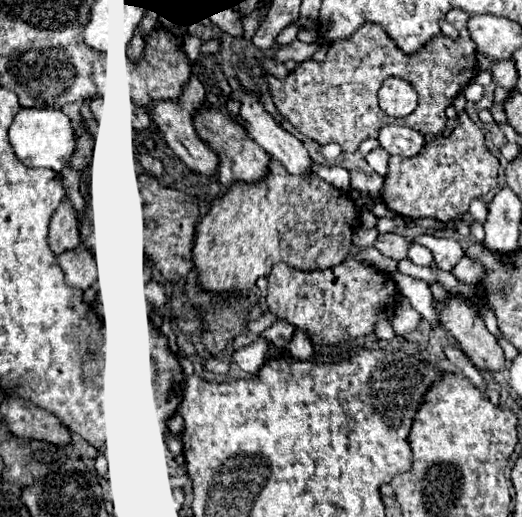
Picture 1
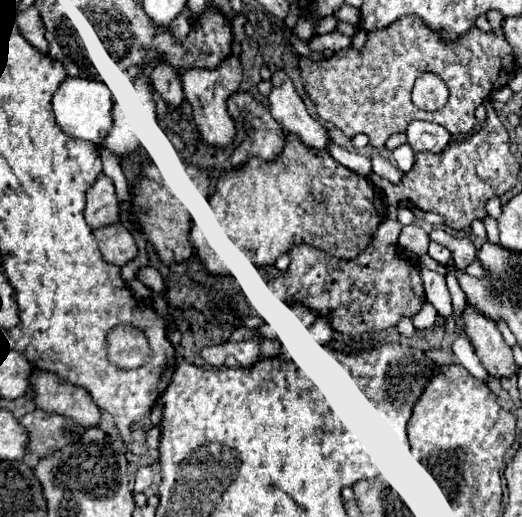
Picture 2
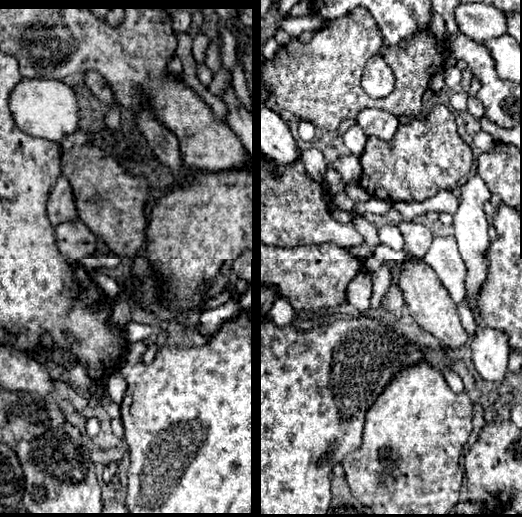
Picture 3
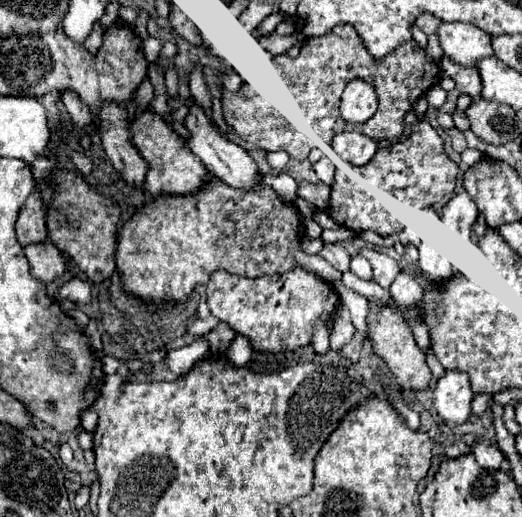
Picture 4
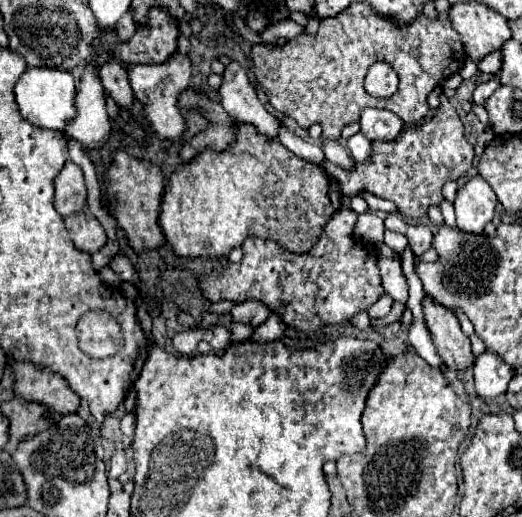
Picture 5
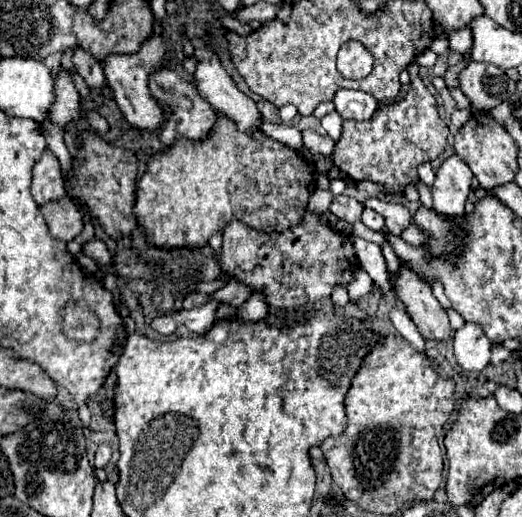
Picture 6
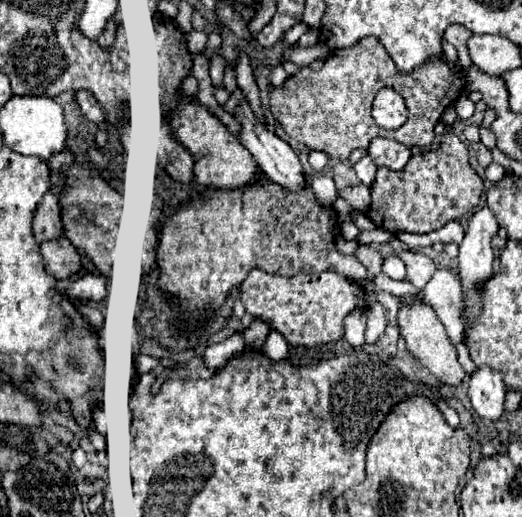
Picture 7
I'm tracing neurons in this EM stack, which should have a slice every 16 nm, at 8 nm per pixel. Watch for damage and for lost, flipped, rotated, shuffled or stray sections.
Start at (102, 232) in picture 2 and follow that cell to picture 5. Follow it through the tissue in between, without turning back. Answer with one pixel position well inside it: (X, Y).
(89, 236)

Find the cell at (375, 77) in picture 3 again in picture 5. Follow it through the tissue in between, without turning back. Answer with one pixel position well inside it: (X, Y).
(382, 82)

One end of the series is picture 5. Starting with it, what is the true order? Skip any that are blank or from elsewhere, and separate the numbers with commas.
5, 2, 6, 1, 4, 7, 3

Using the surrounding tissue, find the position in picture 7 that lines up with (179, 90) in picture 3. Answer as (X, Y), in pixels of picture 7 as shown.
(195, 108)

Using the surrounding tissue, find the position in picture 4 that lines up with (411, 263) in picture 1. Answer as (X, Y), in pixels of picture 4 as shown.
(354, 275)

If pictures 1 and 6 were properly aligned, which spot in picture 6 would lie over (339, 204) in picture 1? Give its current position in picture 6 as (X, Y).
(293, 165)

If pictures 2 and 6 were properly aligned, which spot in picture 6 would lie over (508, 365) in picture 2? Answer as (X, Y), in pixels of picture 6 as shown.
(444, 331)

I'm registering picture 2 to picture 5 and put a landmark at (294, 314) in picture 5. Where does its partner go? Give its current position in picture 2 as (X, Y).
(340, 321)

